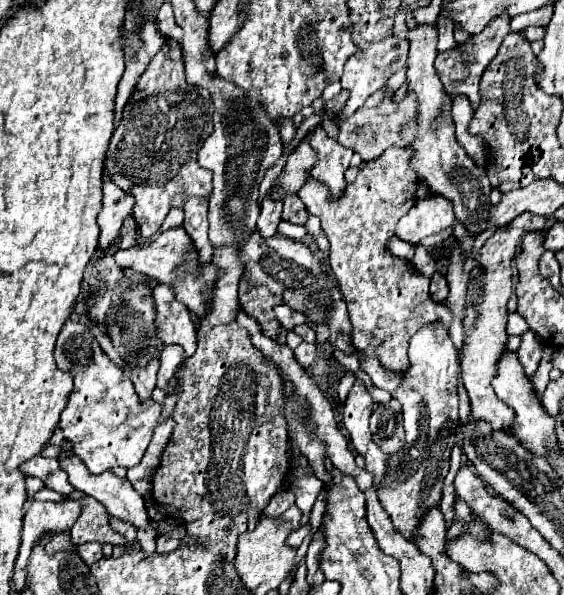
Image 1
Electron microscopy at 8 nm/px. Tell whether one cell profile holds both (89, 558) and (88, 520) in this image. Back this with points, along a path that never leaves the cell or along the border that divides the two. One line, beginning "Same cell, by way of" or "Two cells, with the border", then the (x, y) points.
Two cells, with the border (75, 545), (91, 541), (103, 545)

